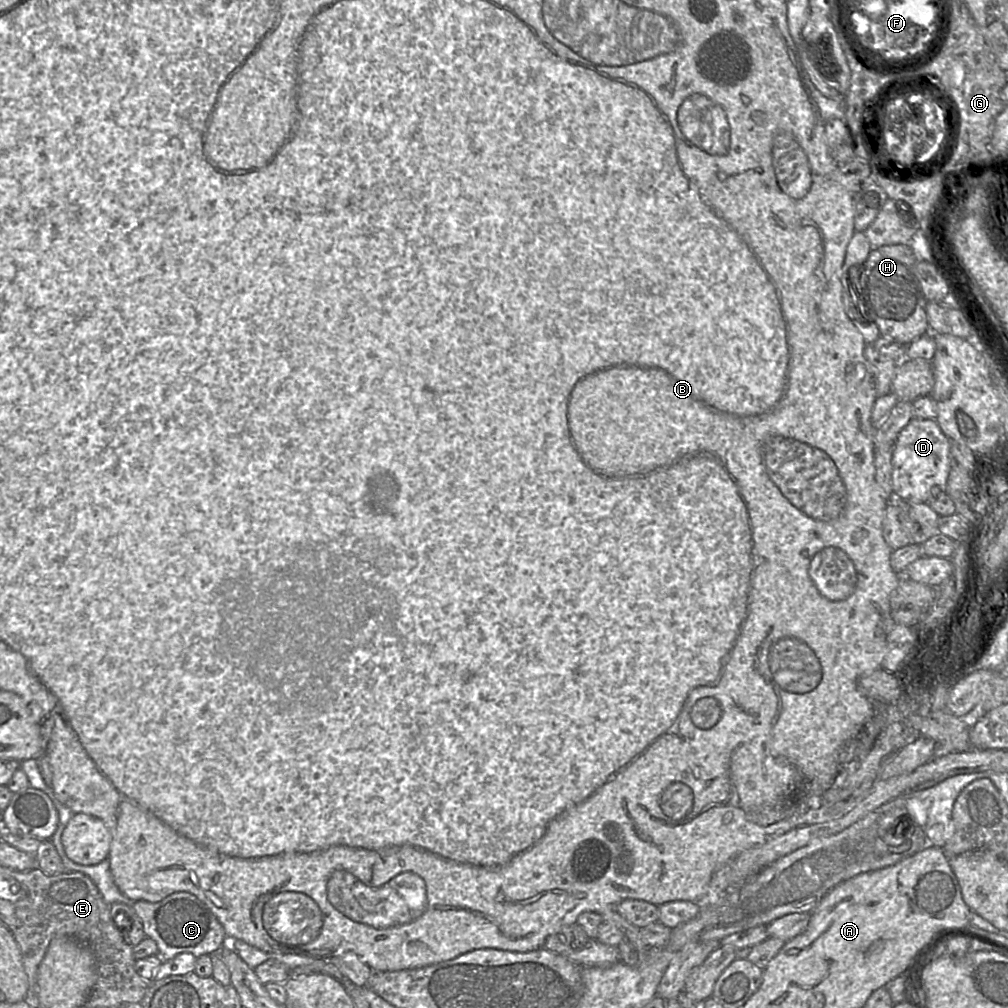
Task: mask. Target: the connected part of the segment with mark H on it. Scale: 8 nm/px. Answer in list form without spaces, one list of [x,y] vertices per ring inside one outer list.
[[[888,244],[873,247],[863,264],[849,269],[851,283],[857,286],[859,282],[859,296],[866,316],[876,323],[881,336],[902,344],[931,333],[926,315],[927,301],[914,274],[917,260],[908,244]]]

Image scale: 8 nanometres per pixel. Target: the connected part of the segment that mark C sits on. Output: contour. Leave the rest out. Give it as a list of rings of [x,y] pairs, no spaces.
[[[179,891],[159,902],[135,901],[132,906],[141,919],[147,937],[157,944],[160,960],[170,960],[181,953],[195,957],[217,954],[226,937],[225,930],[211,910],[195,895]]]

